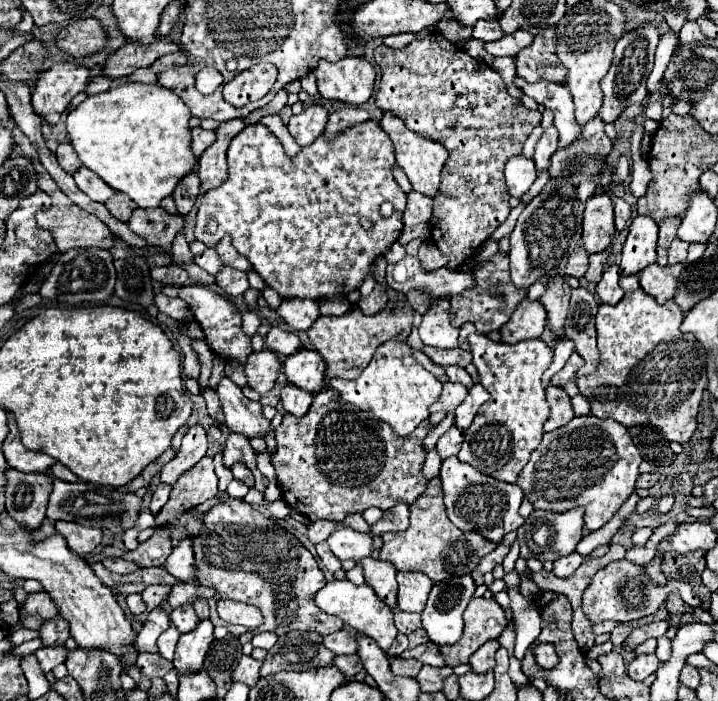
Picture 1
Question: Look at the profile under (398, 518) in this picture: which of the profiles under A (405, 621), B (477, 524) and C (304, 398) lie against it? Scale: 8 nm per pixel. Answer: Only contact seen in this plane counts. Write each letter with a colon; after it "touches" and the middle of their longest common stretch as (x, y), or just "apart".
A: apart
B: apart
C: apart

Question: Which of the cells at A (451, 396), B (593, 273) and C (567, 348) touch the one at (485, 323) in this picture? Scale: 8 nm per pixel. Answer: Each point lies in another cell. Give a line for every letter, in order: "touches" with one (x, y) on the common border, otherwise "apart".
A: apart
B: apart
C: apart

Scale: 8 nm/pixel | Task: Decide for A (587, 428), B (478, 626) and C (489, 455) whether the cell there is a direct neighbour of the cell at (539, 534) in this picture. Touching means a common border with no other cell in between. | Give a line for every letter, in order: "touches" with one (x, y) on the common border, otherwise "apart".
A: touches (566, 511)
B: apart
C: apart

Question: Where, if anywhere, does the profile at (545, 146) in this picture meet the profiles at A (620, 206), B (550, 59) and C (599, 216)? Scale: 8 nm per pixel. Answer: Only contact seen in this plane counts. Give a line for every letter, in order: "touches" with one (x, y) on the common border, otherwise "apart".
A: apart
B: apart
C: apart

